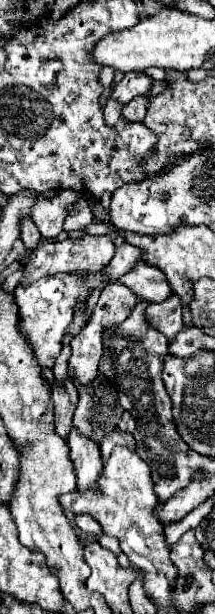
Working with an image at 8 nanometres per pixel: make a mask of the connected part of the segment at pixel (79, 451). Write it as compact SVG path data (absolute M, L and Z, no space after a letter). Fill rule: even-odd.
M71 429L71 435L67 439L69 443L69 457L75 465L75 473L77 473L77 485L87 491L87 489L99 489L97 479L99 473L103 473L103 461L101 461L101 453L99 453L99 445L81 435L77 429Z

